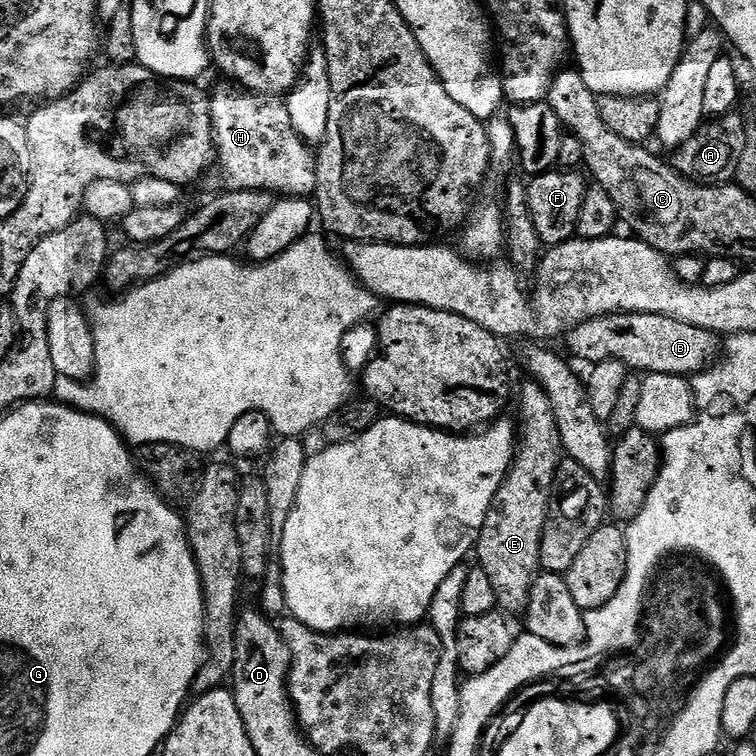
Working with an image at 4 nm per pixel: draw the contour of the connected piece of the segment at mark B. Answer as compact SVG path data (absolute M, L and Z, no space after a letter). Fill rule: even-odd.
M616 312L612 316L595 316L567 333L567 340L569 350L578 359L588 360L589 365L617 360L636 374L674 374L692 378L697 372L711 368L722 355L722 340L717 333L662 314Z

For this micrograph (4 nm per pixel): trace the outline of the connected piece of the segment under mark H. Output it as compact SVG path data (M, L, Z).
M236 90L240 92L220 92L215 97L211 97L210 103L212 106L212 133L216 139L216 159L218 161L218 169L224 175L225 189L233 192L241 192L242 190L254 190L255 192L271 192L277 197L303 197L312 198L316 194L316 156L313 149L309 145L305 144L304 140L296 131L290 120L290 114L288 113L288 105L284 102L269 102L267 99L261 98L256 94L249 94L244 90Z

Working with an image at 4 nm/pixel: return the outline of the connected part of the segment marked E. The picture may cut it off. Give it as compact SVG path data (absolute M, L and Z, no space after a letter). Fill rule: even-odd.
M534 382L527 383L518 388L520 420L516 459L474 540L474 556L480 559L477 560L478 566L494 586L497 605L509 614L527 613L532 587L537 576L541 575L542 534L562 463L558 422L554 422L550 400Z

